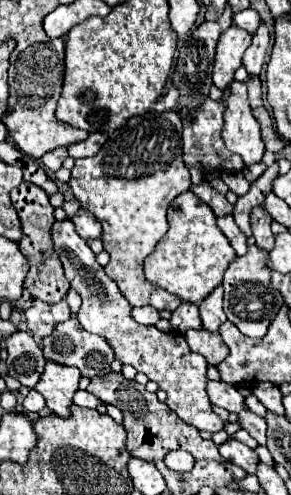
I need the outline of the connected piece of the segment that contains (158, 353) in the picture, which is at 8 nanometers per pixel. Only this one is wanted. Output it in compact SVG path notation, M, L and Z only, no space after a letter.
M69 218L55 220L55 224L51 228L51 238L53 238L55 252L59 254L59 260L65 268L65 276L67 276L71 288L83 300L83 304L77 312L81 326L91 334L103 336L109 342L109 346L113 348L117 360L121 360L123 364L131 364L137 372L143 372L143 374L147 374L149 380L157 382L159 388L167 392L167 404L187 424L193 424L197 430L207 430L211 434L221 430L225 424L213 412L213 406L205 392L205 384L207 384L205 358L189 350L183 334L161 332L155 326L143 326L133 320L133 316L131 316L133 306L119 292L117 284L105 274L103 266L95 260L93 250L75 232L75 224Z

